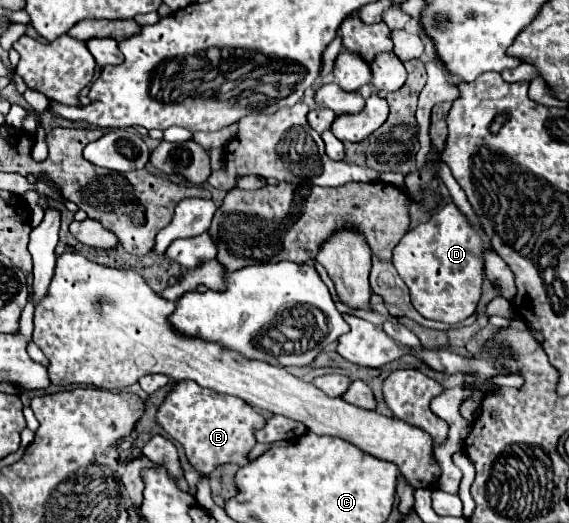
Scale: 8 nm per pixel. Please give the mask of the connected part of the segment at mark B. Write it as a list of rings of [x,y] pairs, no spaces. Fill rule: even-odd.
[[[177,381],[157,409],[155,417],[163,431],[185,447],[189,463],[201,475],[211,473],[217,465],[223,463],[237,463],[239,467],[247,465],[249,451],[257,443],[255,433],[267,423],[267,419],[243,399],[203,389],[195,381]]]

